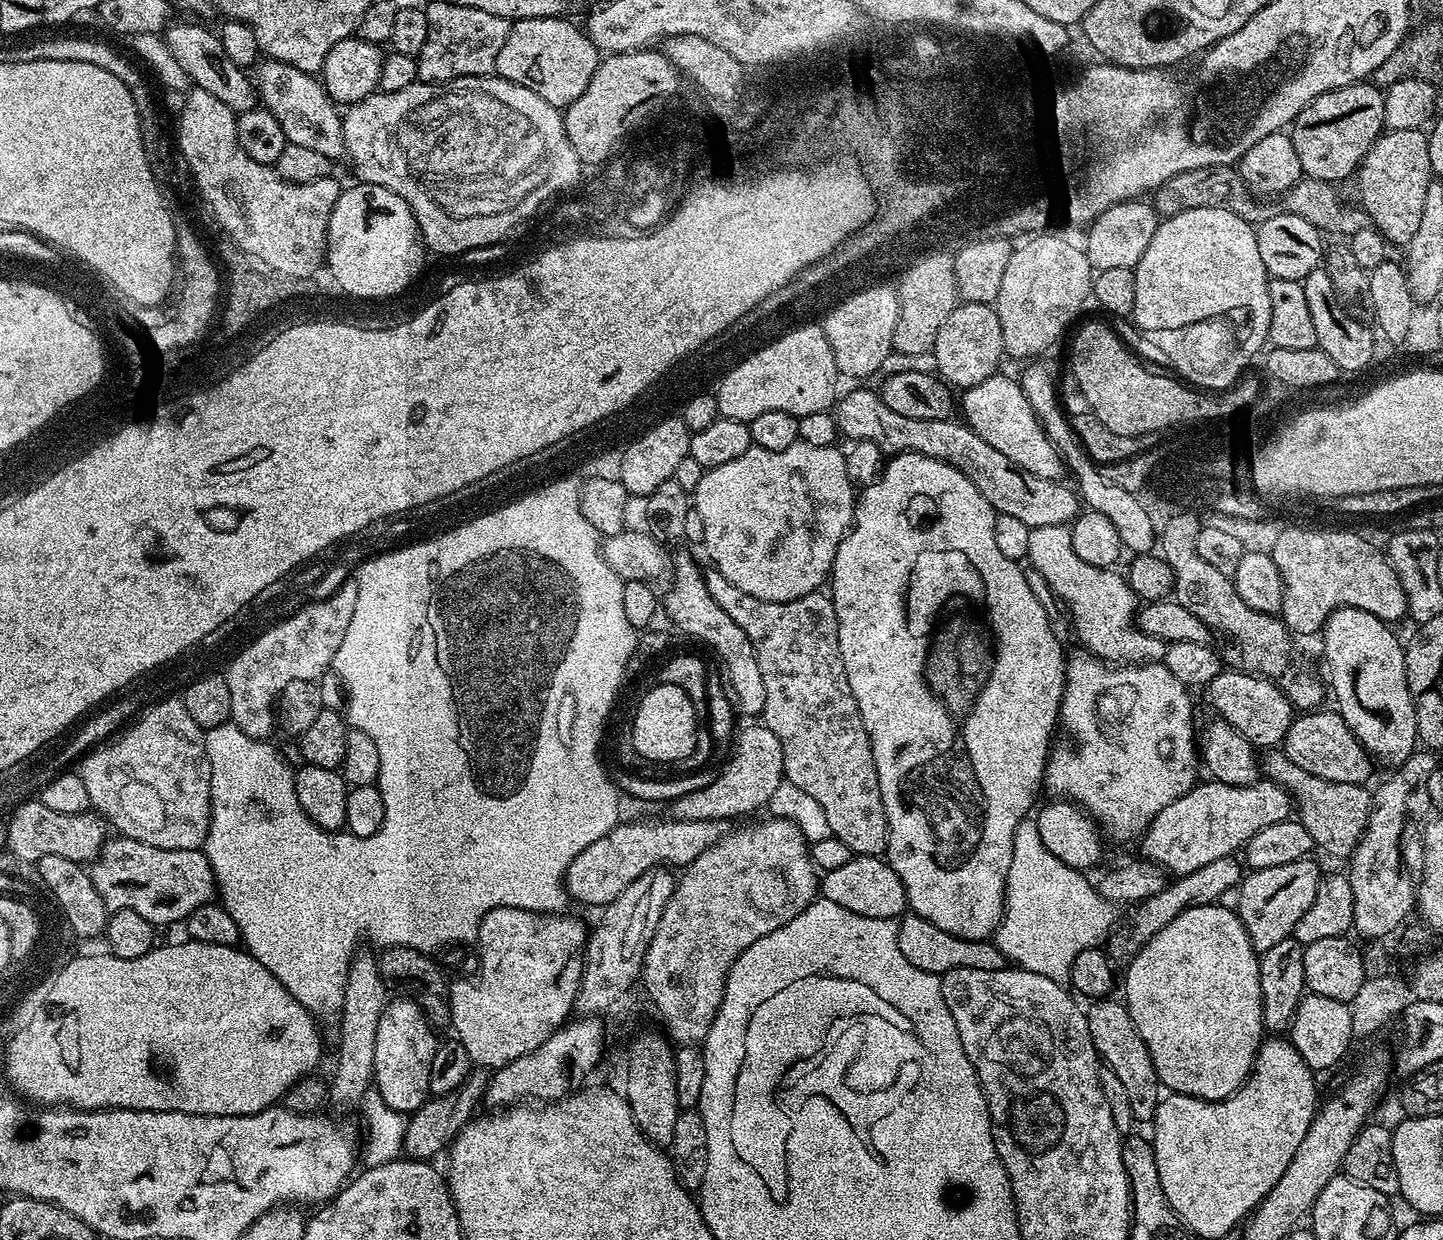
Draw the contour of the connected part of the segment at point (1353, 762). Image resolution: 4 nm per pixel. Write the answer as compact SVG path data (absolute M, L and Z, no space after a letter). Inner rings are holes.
M1308 710L1297 715L1292 721L1290 730L1286 730L1282 741L1282 750L1294 766L1302 766L1306 774L1314 774L1318 778L1326 778L1330 782L1346 782L1347 784L1364 784L1372 772L1374 760L1359 740L1346 726L1339 711Z

